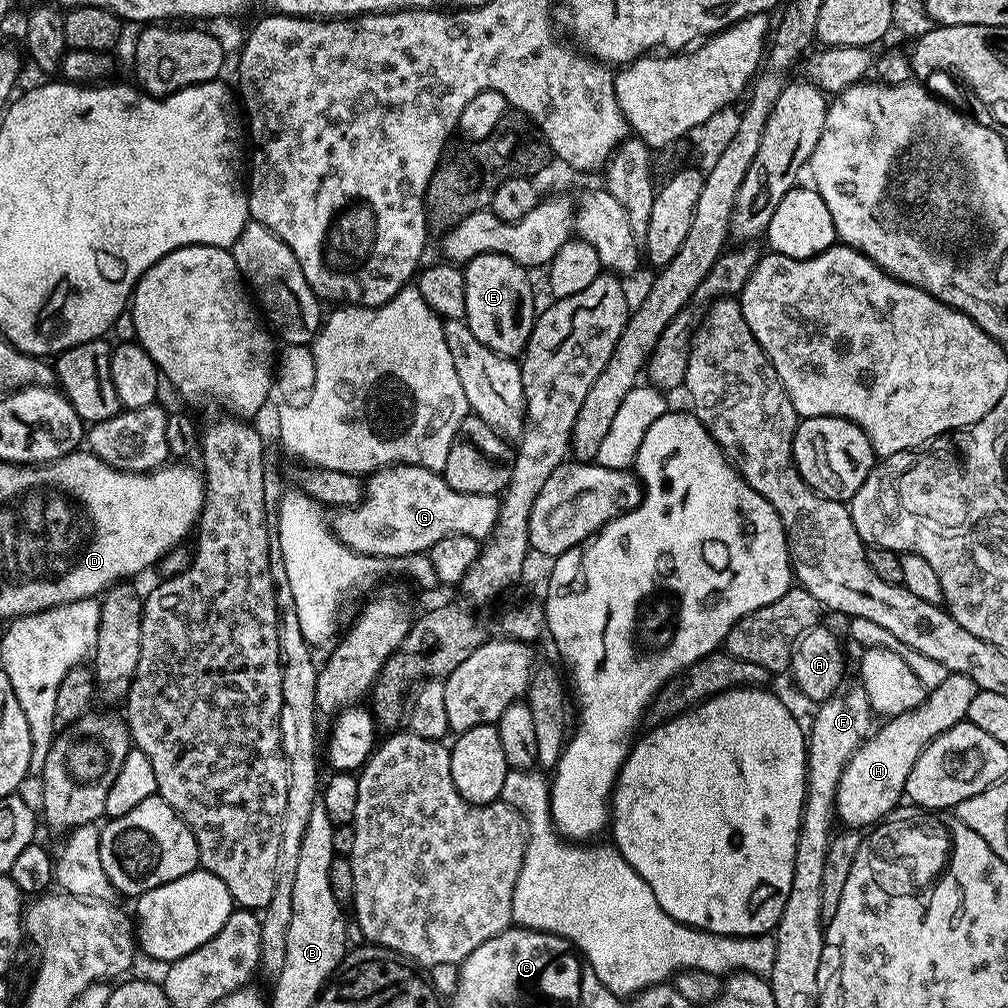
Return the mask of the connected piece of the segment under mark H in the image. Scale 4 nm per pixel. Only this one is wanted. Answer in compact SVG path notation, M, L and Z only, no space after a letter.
M950 672L914 710L885 719L884 725L877 727L852 755L838 782L836 820L852 830L864 830L867 824L883 821L891 813L888 811L902 800L906 778L910 778L910 770L914 770L914 762L918 762L924 747L967 717L977 690L976 683L966 674Z

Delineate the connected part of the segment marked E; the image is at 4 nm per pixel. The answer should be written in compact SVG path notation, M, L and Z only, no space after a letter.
M486 252L481 256L475 256L463 265L464 281L466 282L466 314L464 320L470 326L474 338L482 342L490 350L494 350L499 356L516 358L523 353L528 339L532 333L532 327L536 324L538 307L532 297L532 284L528 281L529 273L520 264L515 264L510 258L494 252Z

